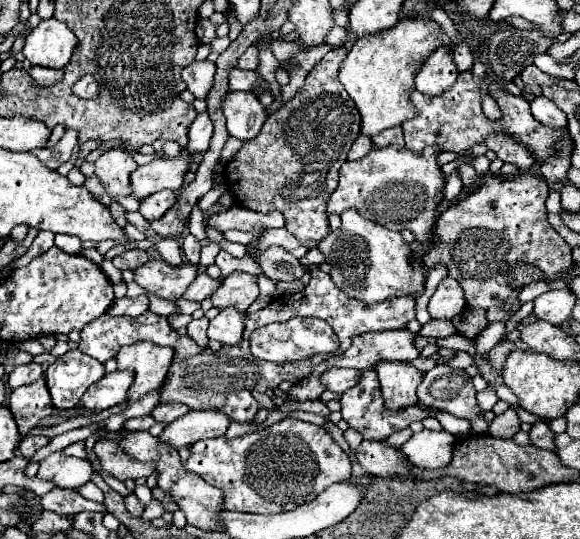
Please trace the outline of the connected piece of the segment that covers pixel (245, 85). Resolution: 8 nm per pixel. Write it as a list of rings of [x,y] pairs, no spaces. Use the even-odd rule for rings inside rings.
[[[234,68],[228,78],[230,78],[230,90],[252,90],[264,80],[258,72],[248,72],[240,68]]]

